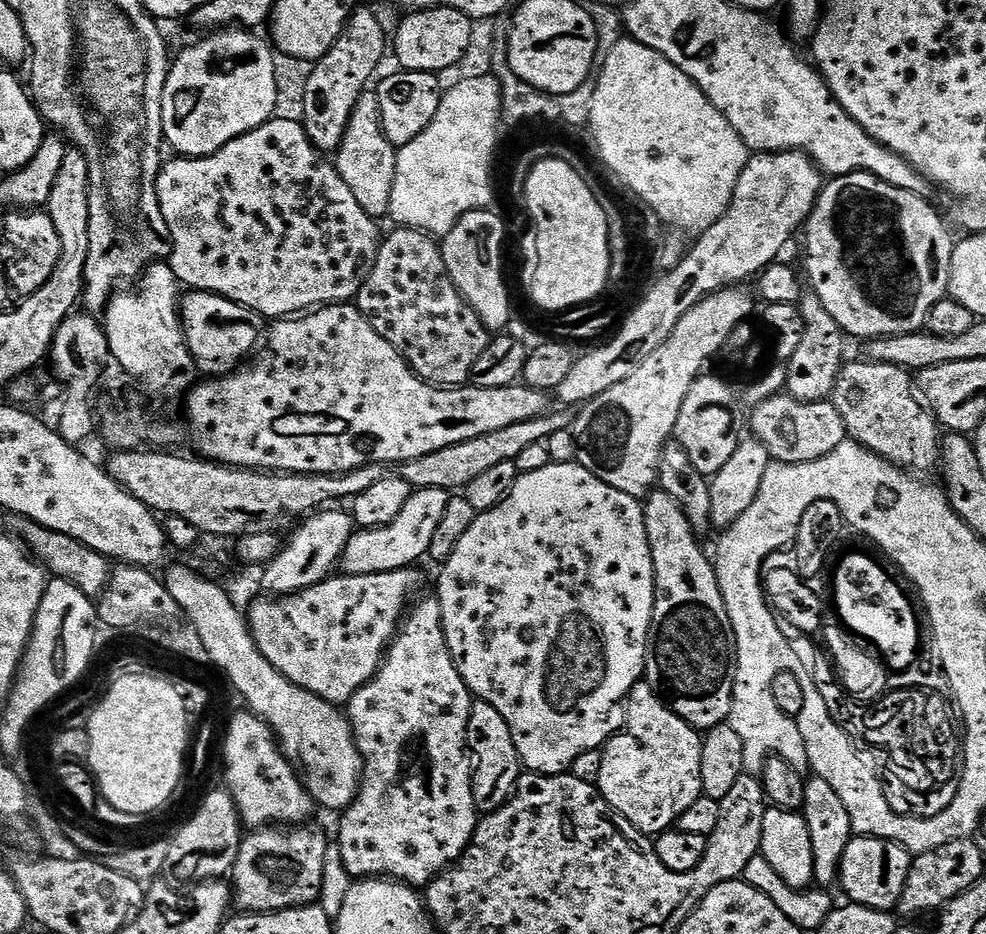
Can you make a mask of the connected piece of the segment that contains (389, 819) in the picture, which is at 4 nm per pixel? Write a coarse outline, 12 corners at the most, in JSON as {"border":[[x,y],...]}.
{"border":[[435,595],[347,702],[354,878],[427,886],[472,843],[474,703]]}

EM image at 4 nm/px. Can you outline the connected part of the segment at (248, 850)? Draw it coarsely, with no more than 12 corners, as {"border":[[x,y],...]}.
{"border":[[257,828],[230,873],[241,913],[319,901],[330,840]]}

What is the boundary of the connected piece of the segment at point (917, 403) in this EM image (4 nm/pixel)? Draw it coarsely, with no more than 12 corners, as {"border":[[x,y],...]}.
{"border":[[861,358],[830,403],[848,436],[917,473],[942,428],[909,369]]}

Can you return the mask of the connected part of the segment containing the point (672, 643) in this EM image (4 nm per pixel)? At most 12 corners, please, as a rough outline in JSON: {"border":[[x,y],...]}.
{"border":[[643,501],[646,683],[691,728],[731,714],[736,635],[682,506]]}

